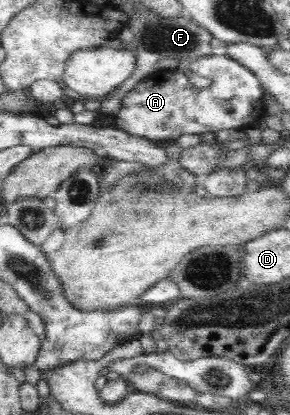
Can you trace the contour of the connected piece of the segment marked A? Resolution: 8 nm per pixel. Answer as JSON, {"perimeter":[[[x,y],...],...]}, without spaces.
{"perimeter":[[[223,52],[191,60],[189,69],[192,76],[202,76],[212,83],[199,89],[192,86],[188,74],[181,70],[156,70],[122,97],[113,117],[114,127],[134,137],[165,145],[175,143],[184,135],[216,134],[231,129],[243,131],[244,126],[254,121],[252,115],[260,107],[263,85],[250,69]]]}

